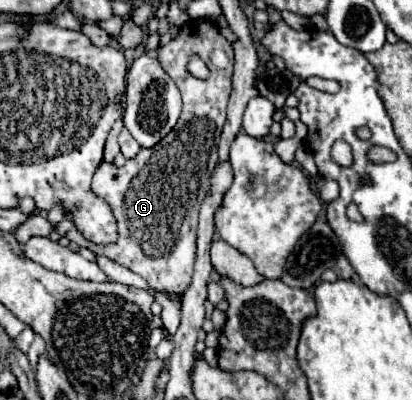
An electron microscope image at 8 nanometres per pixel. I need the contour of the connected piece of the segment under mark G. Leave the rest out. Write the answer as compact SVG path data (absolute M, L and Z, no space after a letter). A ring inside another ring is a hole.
M193 20L181 28L175 40L159 50L159 62L175 80L183 98L183 110L175 130L171 130L159 146L139 150L139 154L133 160L127 160L121 168L103 162L91 180L91 192L109 204L117 220L117 240L111 246L89 242L67 216L57 224L57 232L59 236L67 236L71 242L87 246L95 254L103 254L133 270L155 290L181 298L191 284L193 274L199 206L205 200L209 178L217 166L217 144L227 118L227 100L231 94L233 50L231 42L219 36L215 24ZM211 50L225 50L229 58L229 66L225 70L217 68L209 60ZM191 56L199 56L207 64L209 78L195 82L187 72Z

